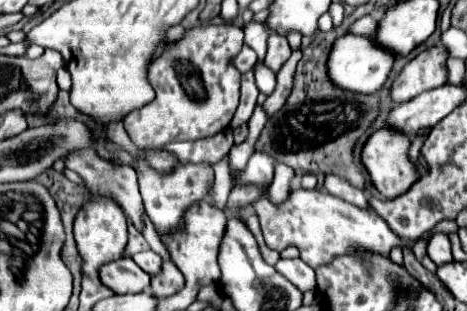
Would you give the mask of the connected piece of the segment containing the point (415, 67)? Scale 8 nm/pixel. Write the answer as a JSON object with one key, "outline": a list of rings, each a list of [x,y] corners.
{"outline":[[[430,46],[428,50],[420,52],[414,60],[410,60],[404,66],[400,76],[394,80],[394,84],[392,84],[392,98],[396,102],[408,102],[408,100],[416,98],[418,94],[422,94],[426,90],[434,90],[434,88],[446,84],[448,82],[448,66],[446,66],[448,58],[450,58],[450,52],[448,52],[446,46]]]}

